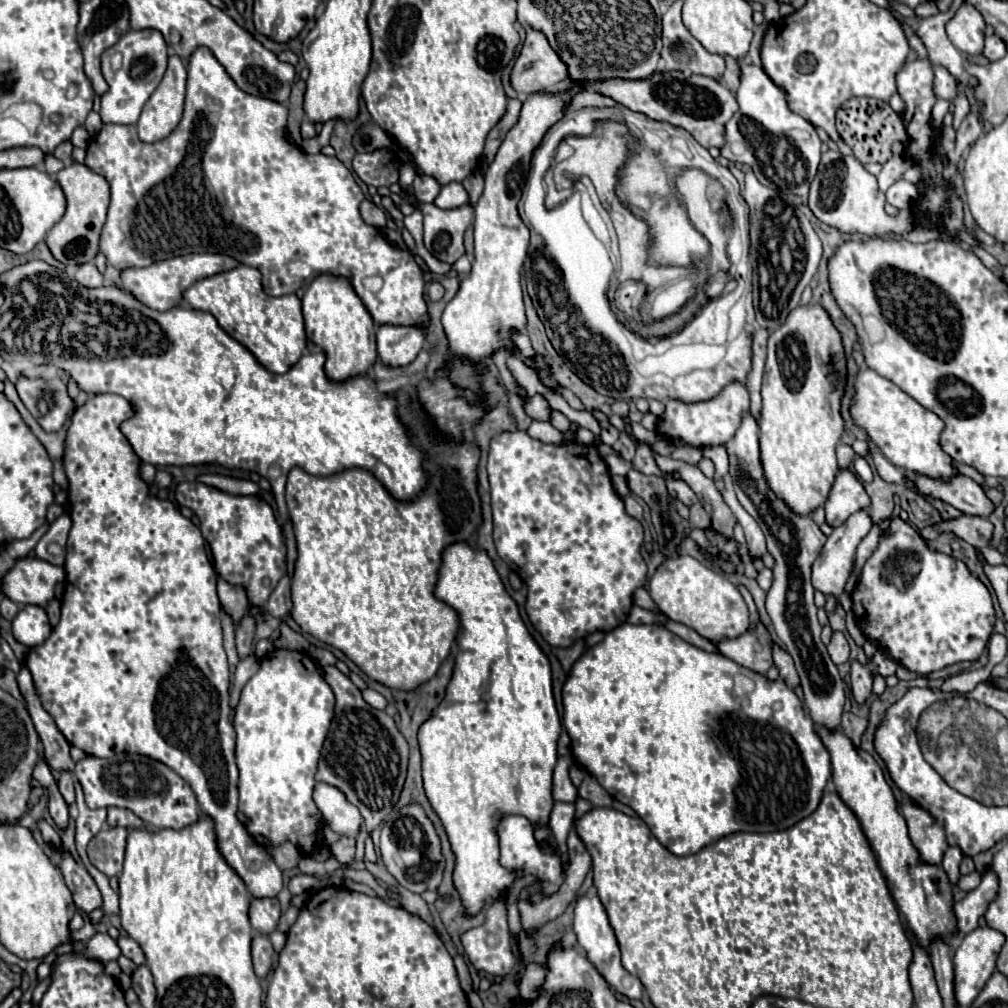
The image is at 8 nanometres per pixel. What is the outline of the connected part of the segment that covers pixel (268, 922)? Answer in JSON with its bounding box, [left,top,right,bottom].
[250,896,280,934]

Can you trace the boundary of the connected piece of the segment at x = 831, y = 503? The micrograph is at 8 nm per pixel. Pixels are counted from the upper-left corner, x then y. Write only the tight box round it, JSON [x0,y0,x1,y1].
[824,470,870,526]

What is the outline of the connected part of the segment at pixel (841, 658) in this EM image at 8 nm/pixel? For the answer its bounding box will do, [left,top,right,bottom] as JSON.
[828,632,850,664]

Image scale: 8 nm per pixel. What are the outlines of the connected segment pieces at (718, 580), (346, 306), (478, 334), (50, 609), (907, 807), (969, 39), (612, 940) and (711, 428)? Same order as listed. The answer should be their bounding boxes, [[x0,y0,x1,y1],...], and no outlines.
[[648,556,748,640],[302,276,378,382],[442,86,588,360],[46,598,60,626],[900,802,948,864],[946,2,984,54],[574,894,644,998],[656,380,750,446]]

